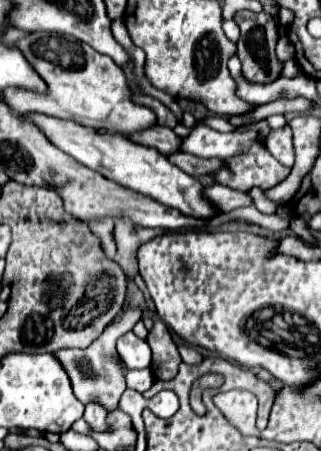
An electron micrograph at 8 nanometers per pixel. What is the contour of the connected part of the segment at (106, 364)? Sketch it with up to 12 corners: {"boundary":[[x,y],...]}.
{"boundary":[[129,304],[85,350],[53,354],[83,404],[119,408],[125,366],[119,336],[141,320]]}

